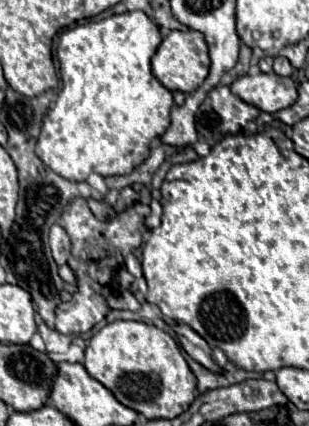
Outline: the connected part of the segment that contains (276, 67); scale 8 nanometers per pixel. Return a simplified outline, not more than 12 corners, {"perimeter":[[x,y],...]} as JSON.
{"perimeter":[[275,57],[273,71],[289,77],[293,73],[289,59]]}

